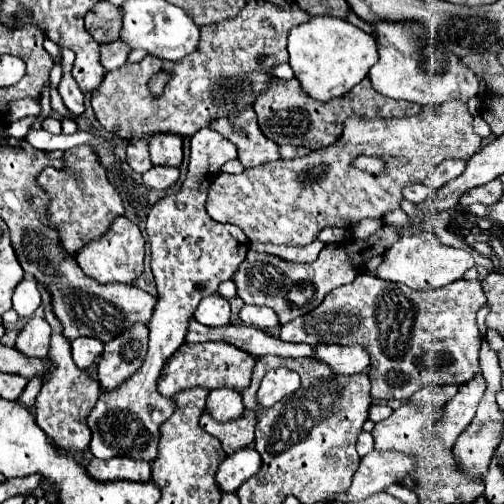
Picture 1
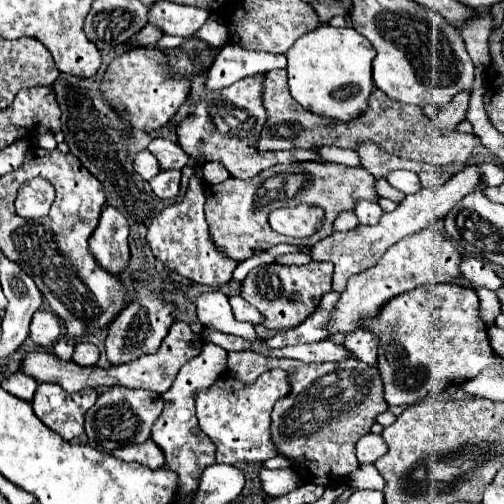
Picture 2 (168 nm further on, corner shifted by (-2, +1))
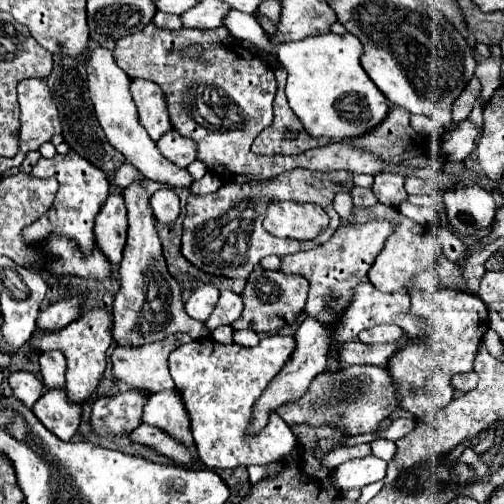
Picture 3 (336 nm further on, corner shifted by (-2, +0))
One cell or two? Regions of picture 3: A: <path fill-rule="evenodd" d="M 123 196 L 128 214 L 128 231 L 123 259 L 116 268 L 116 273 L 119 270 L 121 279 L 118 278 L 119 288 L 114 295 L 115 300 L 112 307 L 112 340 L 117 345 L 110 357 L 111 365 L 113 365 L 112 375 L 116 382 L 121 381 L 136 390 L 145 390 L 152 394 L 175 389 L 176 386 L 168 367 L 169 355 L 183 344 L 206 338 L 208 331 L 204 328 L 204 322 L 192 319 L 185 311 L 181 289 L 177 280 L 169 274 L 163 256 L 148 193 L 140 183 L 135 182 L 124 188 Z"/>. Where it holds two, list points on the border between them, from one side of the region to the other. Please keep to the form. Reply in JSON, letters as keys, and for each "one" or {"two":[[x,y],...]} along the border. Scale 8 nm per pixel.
{"A":{"two":[[192,339],[185,332],[173,332],[160,340],[148,341],[141,346],[117,346]]}}

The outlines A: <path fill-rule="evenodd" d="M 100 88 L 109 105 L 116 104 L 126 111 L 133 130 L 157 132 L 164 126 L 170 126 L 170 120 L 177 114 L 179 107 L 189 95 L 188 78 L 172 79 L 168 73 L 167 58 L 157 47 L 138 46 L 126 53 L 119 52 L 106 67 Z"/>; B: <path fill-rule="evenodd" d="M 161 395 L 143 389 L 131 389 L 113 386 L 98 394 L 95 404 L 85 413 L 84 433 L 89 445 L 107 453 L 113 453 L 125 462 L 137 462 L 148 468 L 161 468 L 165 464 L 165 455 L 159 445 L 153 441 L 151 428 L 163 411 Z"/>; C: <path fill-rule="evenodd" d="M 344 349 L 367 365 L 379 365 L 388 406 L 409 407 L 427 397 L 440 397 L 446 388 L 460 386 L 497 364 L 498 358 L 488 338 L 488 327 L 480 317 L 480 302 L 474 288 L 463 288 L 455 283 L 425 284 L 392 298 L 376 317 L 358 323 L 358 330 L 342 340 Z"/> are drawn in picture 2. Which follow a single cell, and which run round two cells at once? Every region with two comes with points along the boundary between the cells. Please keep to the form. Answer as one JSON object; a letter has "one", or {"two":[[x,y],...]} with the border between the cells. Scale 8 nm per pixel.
{"A":"one","B":{"two":[[150,437],[138,444],[124,444],[111,452]]},"C":{"two":[[358,328],[366,328],[379,338],[377,345],[379,364]]}}

